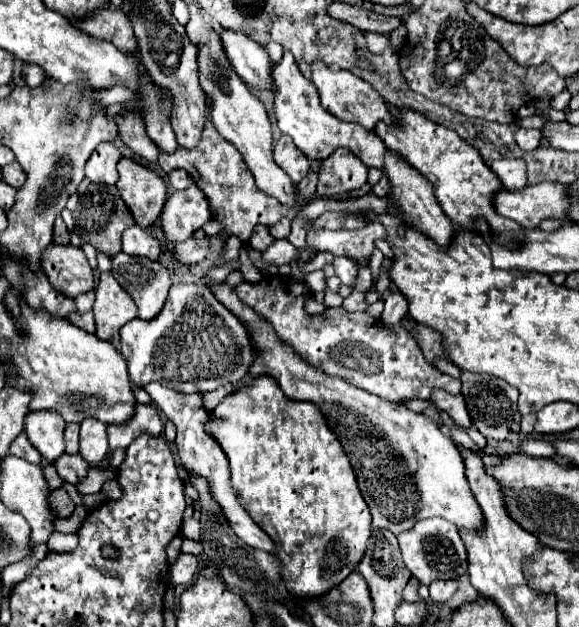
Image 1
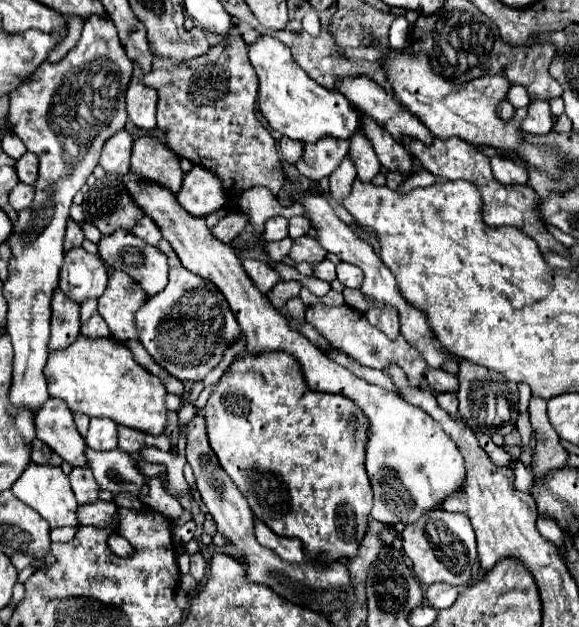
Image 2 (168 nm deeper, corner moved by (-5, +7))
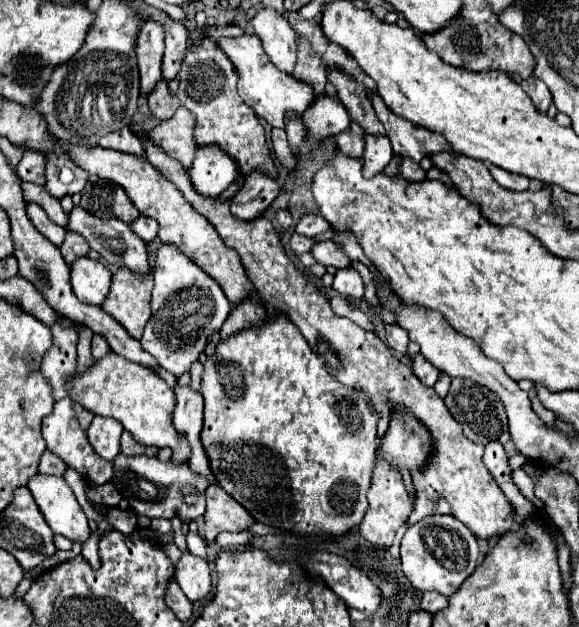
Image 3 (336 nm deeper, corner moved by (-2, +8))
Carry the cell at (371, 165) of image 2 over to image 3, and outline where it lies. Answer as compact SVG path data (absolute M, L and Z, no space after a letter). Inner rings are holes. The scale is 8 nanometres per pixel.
M372 134L366 136L366 150L364 150L364 176L370 178L378 172L382 172L388 162L392 160L392 144L388 142L388 136L380 136L380 134Z

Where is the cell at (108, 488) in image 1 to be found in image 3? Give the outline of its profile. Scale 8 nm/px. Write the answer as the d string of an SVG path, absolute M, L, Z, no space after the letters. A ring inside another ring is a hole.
M176 517L170 520L174 529L174 543L182 550L182 560L176 566L176 580L180 584L180 588L184 590L184 594L192 600L192 602L200 602L204 600L210 590L212 590L212 576L210 576L210 568L208 562L202 558L192 556L186 547L186 537L181 531L182 521Z

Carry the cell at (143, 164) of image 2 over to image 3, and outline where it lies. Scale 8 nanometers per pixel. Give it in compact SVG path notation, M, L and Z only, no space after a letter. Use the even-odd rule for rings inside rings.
M180 108L170 120L160 122L154 130L150 130L148 138L154 144L162 146L168 156L180 160L184 168L190 168L192 158L198 150L196 142L192 142L192 130L194 130L192 112Z

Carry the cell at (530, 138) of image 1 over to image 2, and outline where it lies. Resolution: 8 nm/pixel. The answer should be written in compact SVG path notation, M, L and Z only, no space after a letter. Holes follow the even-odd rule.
M531 101L527 107L529 115L523 121L523 131L531 135L545 135L551 131L553 121L551 121L551 111L549 111L549 101Z

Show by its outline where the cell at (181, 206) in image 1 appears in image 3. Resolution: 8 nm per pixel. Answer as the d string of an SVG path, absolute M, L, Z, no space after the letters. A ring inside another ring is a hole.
M200 146L188 174L200 194L220 196L240 176L240 170L220 146Z

